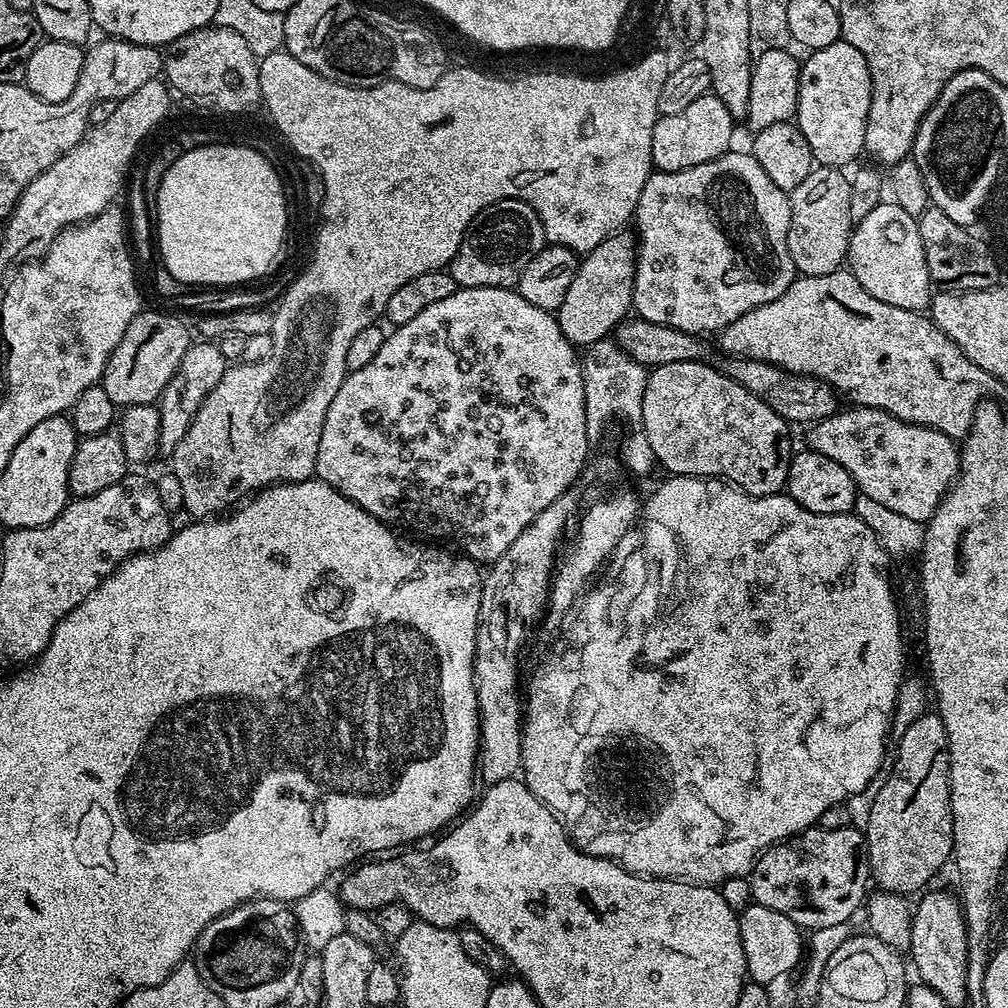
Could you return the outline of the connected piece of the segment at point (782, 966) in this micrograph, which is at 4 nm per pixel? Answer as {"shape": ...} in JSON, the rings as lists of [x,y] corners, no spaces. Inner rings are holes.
{"shape":[[[751,903],[739,913],[740,933],[742,934],[742,950],[746,954],[747,979],[753,984],[772,986],[775,980],[795,973],[801,967],[802,957],[806,952],[806,940],[800,925],[784,912],[770,910],[770,906]],[[796,968],[796,969],[795,969]]]}

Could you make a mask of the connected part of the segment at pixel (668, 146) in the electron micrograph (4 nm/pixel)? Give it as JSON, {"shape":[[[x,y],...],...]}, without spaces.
{"shape":[[[715,94],[695,98],[684,110],[669,116],[661,115],[654,126],[652,139],[652,166],[658,172],[677,172],[702,166],[716,160],[733,147],[734,121],[730,110]]]}

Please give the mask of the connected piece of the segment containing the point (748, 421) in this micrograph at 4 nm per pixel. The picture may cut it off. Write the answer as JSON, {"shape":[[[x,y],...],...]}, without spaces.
{"shape":[[[691,360],[690,362],[670,362],[669,364],[659,364],[656,368],[651,369],[647,373],[645,382],[645,390],[642,394],[641,416],[638,421],[642,434],[654,452],[654,458],[657,465],[661,469],[665,468],[665,473],[674,476],[702,476],[705,478],[719,478],[737,488],[742,492],[747,492],[750,496],[774,496],[777,495],[787,485],[788,471],[790,470],[790,462],[794,455],[794,447],[792,448],[792,436],[788,433],[790,429],[789,421],[783,420],[774,410],[770,410],[770,406],[766,402],[762,402],[762,398],[758,398],[754,394],[750,394],[750,390],[746,390],[736,380],[731,380],[729,376],[725,376],[719,367],[711,368],[708,362],[704,360]]]}

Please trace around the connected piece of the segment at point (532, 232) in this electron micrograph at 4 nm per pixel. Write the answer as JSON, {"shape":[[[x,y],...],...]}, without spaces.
{"shape":[[[519,198],[514,200],[499,200],[486,210],[482,210],[472,219],[472,225],[460,239],[458,250],[454,254],[447,272],[454,278],[457,286],[462,288],[510,288],[515,289],[520,283],[522,270],[528,263],[546,247],[544,227],[536,211]]]}

